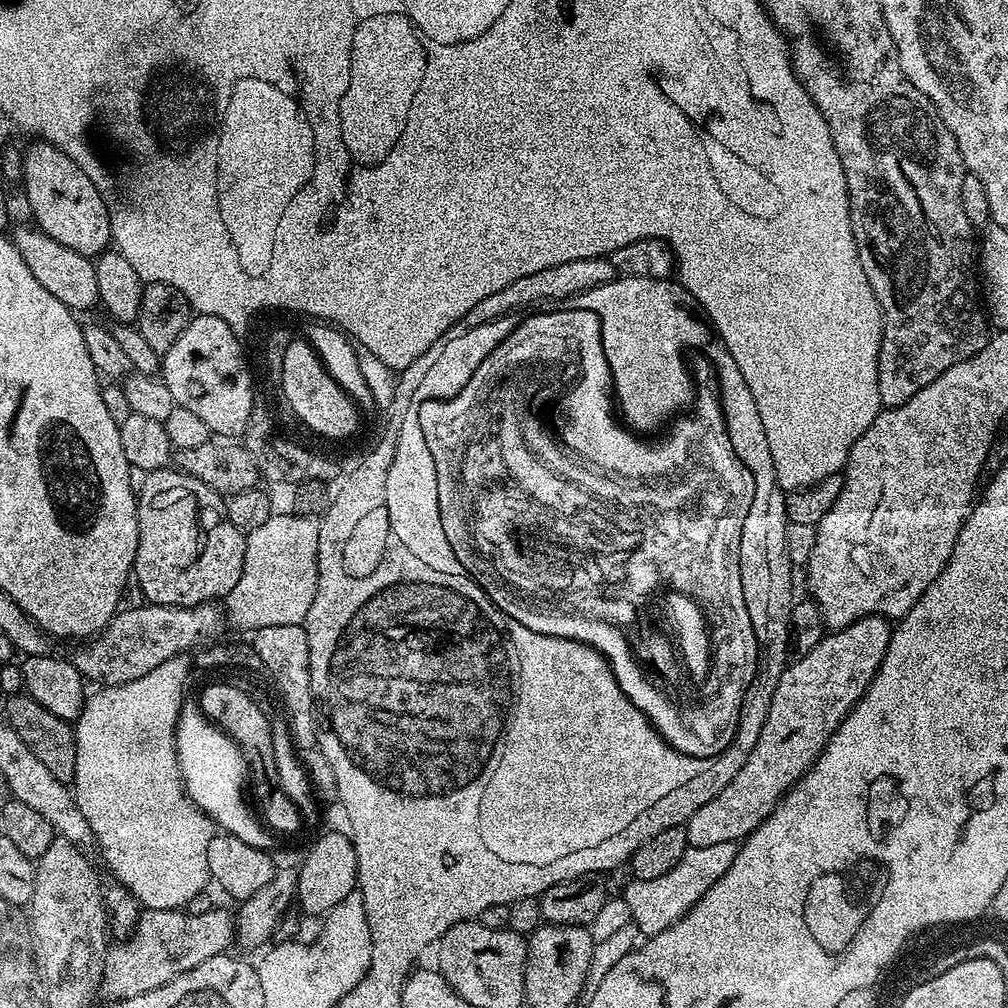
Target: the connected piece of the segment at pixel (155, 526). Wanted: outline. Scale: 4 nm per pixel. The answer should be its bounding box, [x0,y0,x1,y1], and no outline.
[134,466,246,608]

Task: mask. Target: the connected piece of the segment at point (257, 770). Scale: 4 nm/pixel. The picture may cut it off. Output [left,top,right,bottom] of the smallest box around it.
[198,684,302,837]

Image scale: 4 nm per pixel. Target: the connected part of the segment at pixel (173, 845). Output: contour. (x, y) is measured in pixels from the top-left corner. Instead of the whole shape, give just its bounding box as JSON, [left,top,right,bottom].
[74,655,214,910]

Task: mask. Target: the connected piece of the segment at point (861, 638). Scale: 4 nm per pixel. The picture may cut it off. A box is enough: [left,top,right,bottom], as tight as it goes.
[688,616,893,848]

